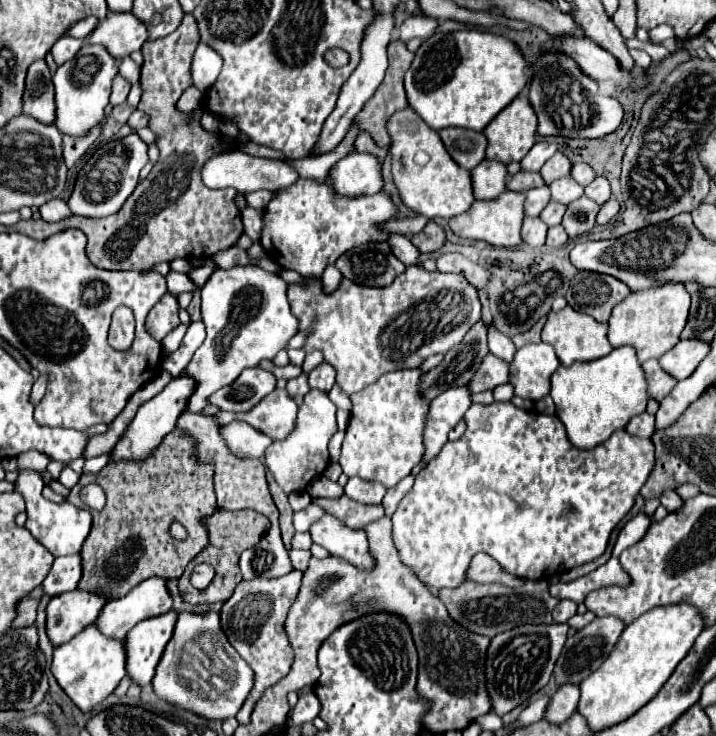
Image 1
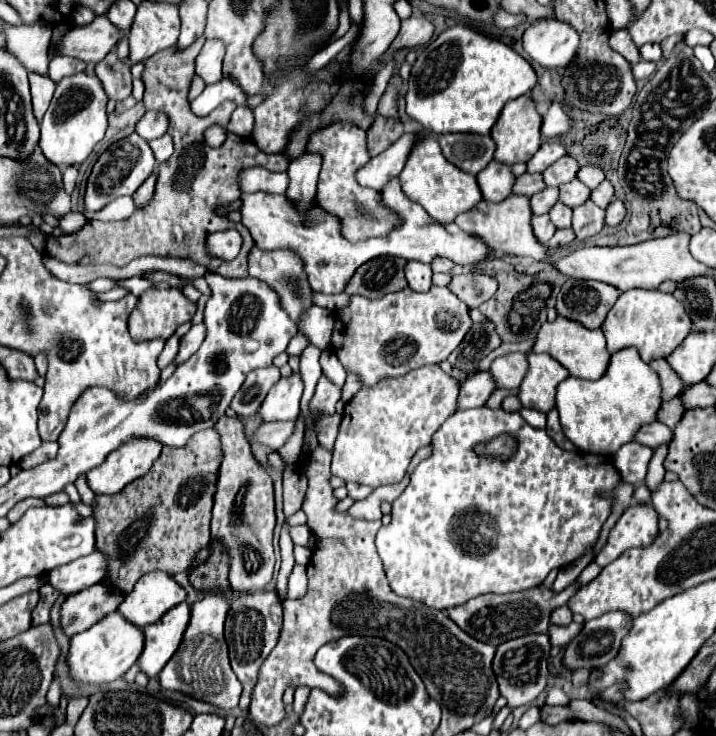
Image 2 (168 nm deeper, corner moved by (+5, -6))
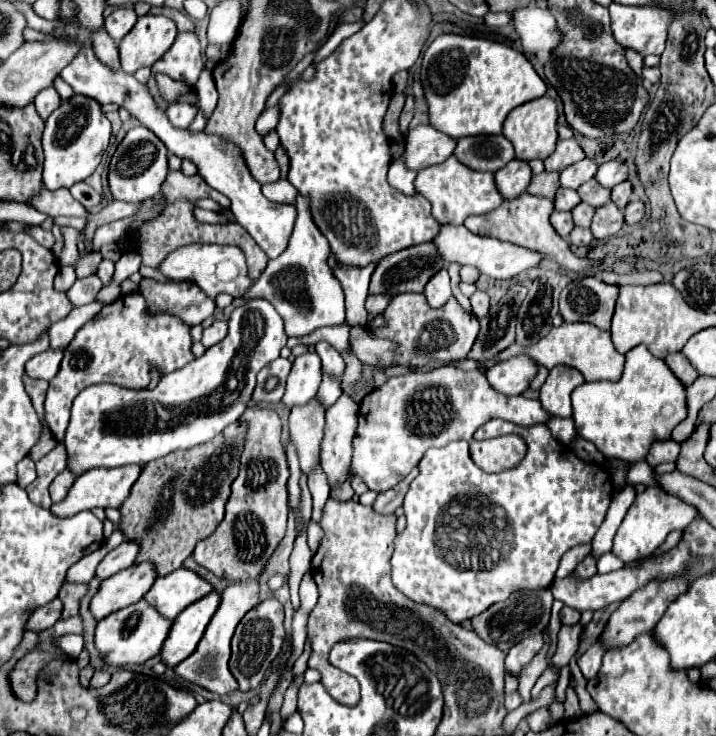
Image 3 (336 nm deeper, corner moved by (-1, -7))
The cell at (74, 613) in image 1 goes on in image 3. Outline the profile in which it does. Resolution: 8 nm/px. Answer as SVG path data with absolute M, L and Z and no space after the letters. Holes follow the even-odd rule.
M150 563L132 565L130 569L124 569L110 579L104 579L100 589L90 601L90 613L96 621L106 617L108 613L114 613L118 609L124 609L144 597L144 593L152 587L156 579L156 569Z

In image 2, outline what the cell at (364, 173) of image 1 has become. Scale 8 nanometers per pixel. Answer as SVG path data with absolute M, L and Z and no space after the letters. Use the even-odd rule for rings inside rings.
M410 132L410 134L402 134L386 152L382 152L380 156L372 158L364 168L360 168L356 172L356 180L362 186L370 186L374 190L382 190L384 184L390 180L390 176L398 176L404 166L406 160L410 156L410 152L414 150L414 142L420 140L424 132Z

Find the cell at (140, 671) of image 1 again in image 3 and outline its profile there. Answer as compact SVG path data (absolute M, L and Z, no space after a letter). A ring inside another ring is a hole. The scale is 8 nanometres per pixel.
M208 593L206 597L192 603L186 611L182 611L174 619L172 633L168 633L168 641L164 641L164 649L160 651L164 665L176 667L196 649L218 603L220 603L220 593Z

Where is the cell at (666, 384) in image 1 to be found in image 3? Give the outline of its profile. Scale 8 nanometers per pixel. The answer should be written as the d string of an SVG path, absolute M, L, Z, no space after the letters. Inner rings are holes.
M672 353L672 355L668 355L664 361L668 363L670 371L682 381L684 387L692 385L692 381L698 377L698 373L694 373L692 365L686 361L686 357L684 357L682 353Z

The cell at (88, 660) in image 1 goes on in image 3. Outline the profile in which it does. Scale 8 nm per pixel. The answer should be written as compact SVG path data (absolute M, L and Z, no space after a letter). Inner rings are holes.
M142 599L98 621L96 631L94 631L94 647L104 655L104 663L110 667L122 669L128 665L142 665L144 661L160 653L160 647L170 631L170 625L172 621L160 617L158 611Z

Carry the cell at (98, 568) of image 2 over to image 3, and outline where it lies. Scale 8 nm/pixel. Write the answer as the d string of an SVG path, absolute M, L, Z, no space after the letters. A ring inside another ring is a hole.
M124 541L122 545L118 545L114 551L110 551L96 567L96 579L108 579L112 575L116 575L122 569L128 569L130 565L134 565L138 553L138 543L134 541Z

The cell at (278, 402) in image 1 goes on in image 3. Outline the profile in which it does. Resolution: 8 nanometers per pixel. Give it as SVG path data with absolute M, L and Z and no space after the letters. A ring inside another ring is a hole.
M304 353L304 355L296 357L292 371L288 375L286 393L282 397L282 403L288 409L306 405L308 401L314 399L314 395L320 387L320 381L322 381L320 357L316 353Z

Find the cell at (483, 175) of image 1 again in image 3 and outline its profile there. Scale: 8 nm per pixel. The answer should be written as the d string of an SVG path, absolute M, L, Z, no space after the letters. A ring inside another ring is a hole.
M512 159L504 169L494 173L496 187L504 199L516 199L522 195L532 179L532 171L526 161Z

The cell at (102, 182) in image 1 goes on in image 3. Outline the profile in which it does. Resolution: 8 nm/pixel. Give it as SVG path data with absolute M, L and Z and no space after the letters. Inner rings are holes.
M134 127L126 133L122 143L112 155L110 171L108 171L108 187L112 193L112 199L128 201L128 203L140 203L144 199L156 197L160 193L160 185L166 179L168 173L168 159L166 149L156 141L156 135L150 129Z

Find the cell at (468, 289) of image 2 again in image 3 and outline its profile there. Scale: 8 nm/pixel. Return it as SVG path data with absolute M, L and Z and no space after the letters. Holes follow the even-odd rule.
M476 291L476 293L472 293L470 303L472 303L474 315L476 317L484 317L488 313L488 307L490 307L490 297L488 297L486 291Z

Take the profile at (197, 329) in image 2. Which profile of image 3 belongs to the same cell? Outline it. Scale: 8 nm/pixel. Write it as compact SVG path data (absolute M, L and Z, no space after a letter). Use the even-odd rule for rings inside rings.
M214 321L210 327L206 327L204 331L202 331L202 345L208 349L208 347L212 347L212 345L216 345L218 341L222 341L224 337L226 337L226 329L228 329L228 325L226 325L226 321Z

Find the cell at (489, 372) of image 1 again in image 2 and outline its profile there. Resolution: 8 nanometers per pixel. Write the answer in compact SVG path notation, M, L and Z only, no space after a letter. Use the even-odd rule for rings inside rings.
M522 352L500 356L494 360L490 374L498 380L500 388L518 388L528 370L528 356Z

